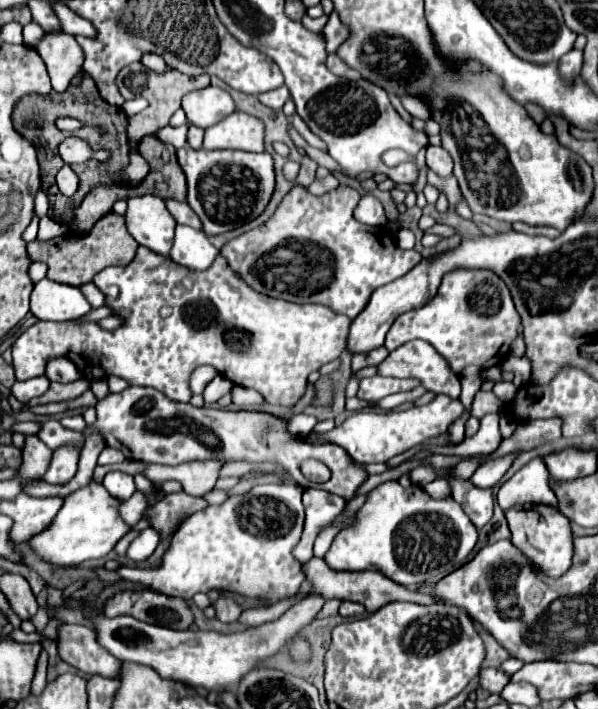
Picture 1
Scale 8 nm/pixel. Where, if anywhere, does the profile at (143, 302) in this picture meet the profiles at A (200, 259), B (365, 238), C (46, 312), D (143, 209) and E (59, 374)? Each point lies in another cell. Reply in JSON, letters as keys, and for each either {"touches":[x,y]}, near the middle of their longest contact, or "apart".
{"A":{"touches":[193,269]},"B":{"touches":[280,298]},"C":{"touches":[59,321]},"D":{"touches":[154,251]},"E":{"touches":[64,358]}}

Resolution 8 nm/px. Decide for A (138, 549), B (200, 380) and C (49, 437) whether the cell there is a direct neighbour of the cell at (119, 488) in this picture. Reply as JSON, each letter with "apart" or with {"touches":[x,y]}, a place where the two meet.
{"A":"apart","B":"apart","C":"apart"}

